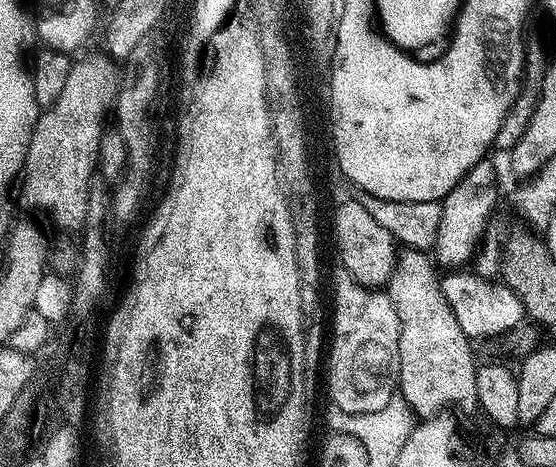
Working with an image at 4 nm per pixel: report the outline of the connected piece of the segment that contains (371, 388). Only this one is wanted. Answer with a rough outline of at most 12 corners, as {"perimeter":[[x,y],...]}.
{"perimeter":[[337,285],[329,397],[367,415],[398,392],[388,292]]}

